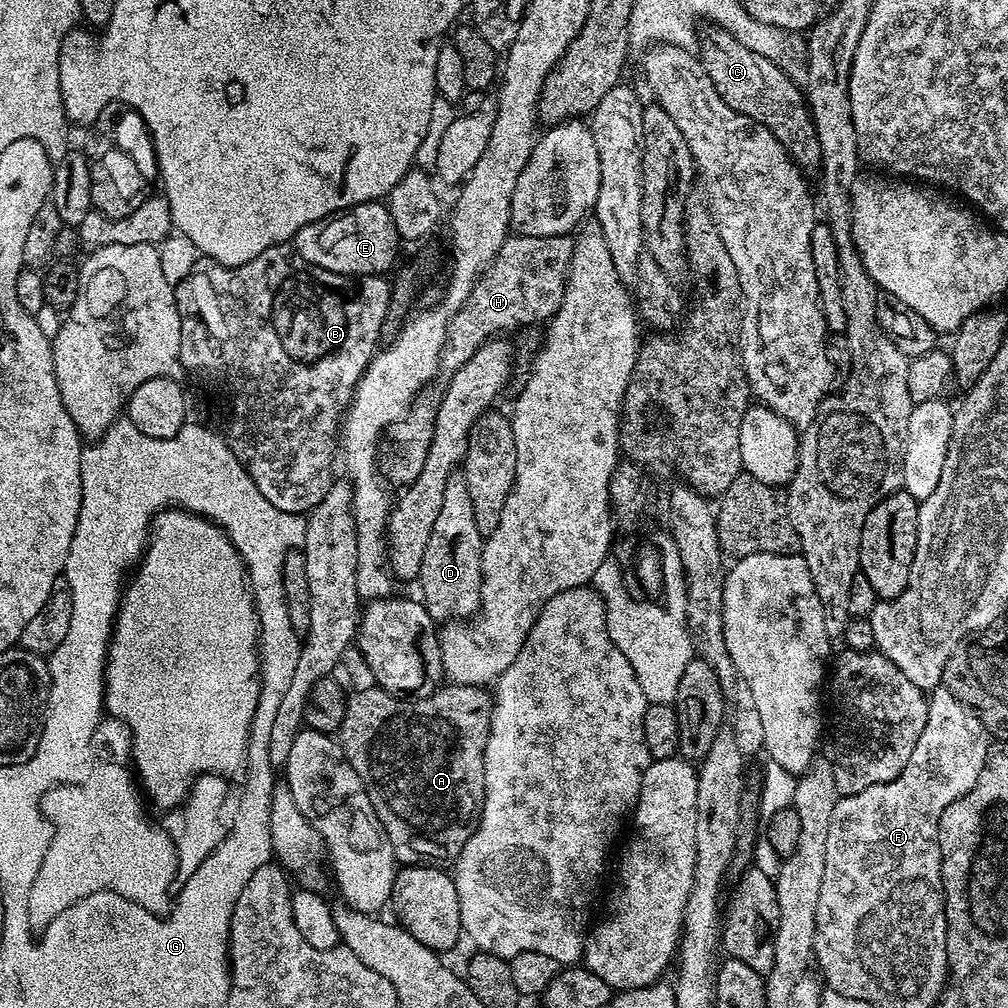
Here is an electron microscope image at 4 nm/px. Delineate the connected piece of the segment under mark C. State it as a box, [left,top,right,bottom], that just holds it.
[698,26,820,169]

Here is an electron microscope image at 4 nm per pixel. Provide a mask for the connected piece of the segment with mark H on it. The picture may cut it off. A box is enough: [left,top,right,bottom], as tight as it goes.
[440,235,573,377]

